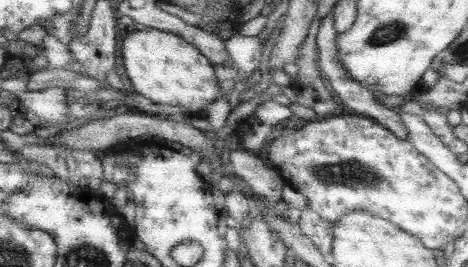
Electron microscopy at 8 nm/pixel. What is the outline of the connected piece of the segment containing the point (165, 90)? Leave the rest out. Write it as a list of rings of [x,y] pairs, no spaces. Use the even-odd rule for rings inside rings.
[[[149,27],[129,28],[121,43],[121,64],[137,96],[157,105],[178,106],[186,115],[201,112],[220,96],[214,66],[194,46],[169,32]]]

